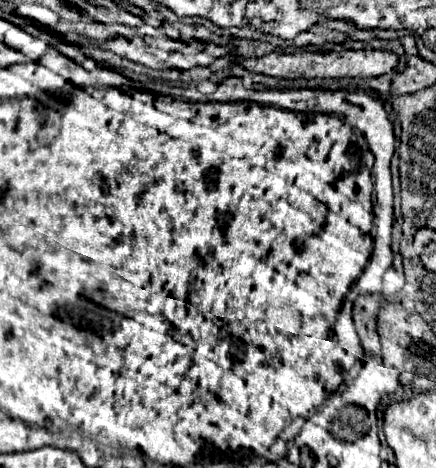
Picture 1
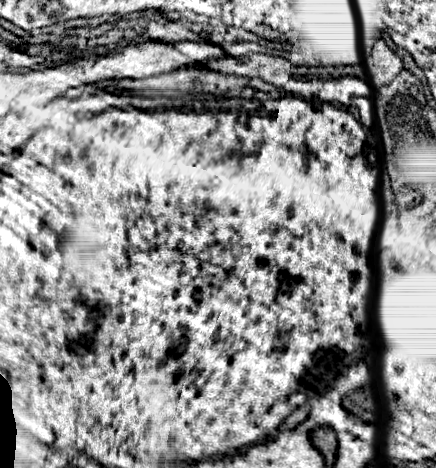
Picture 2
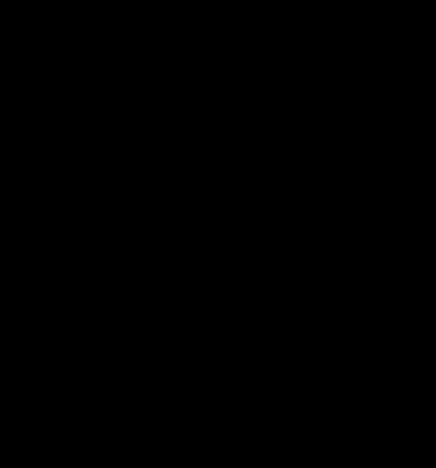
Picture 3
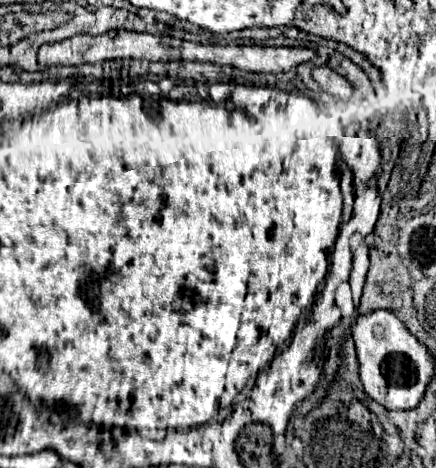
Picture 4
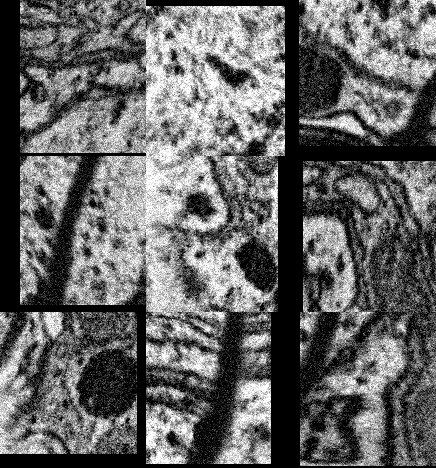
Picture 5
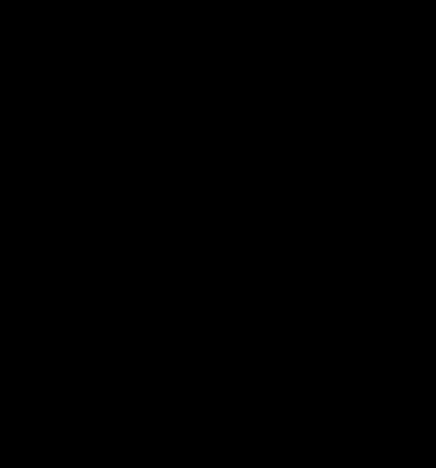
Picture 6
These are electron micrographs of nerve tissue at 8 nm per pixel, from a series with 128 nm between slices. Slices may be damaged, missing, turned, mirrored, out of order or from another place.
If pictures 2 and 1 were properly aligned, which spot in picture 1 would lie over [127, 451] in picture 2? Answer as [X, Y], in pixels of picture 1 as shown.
[126, 423]

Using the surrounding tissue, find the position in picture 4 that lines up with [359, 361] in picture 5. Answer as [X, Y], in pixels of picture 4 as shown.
[247, 373]

